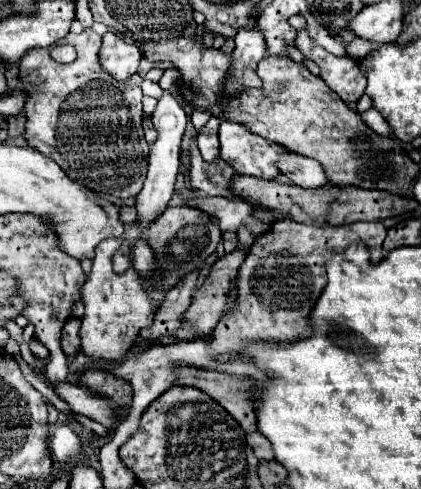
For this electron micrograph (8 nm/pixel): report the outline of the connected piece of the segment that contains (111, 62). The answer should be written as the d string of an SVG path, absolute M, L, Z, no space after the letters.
M111 31L103 35L101 63L103 69L109 71L117 81L127 81L133 73L137 73L139 61L141 61L141 51L135 45L127 45Z

